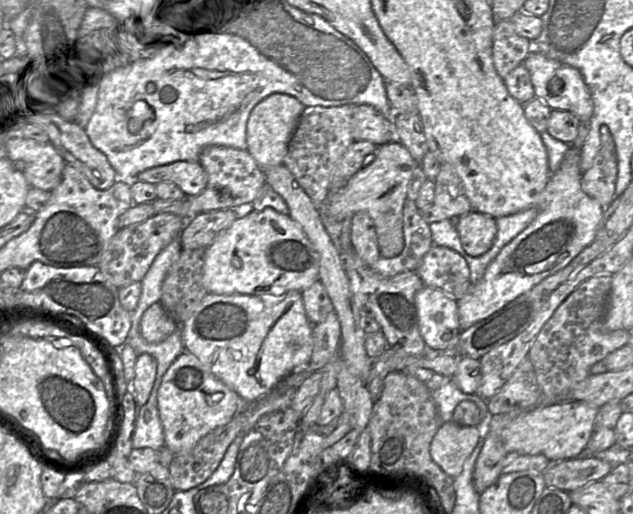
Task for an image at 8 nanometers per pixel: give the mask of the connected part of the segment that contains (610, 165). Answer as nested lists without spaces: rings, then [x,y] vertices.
[[[607,126],[600,129],[600,151],[581,179],[581,188],[604,208],[616,198],[617,156],[613,137]]]

